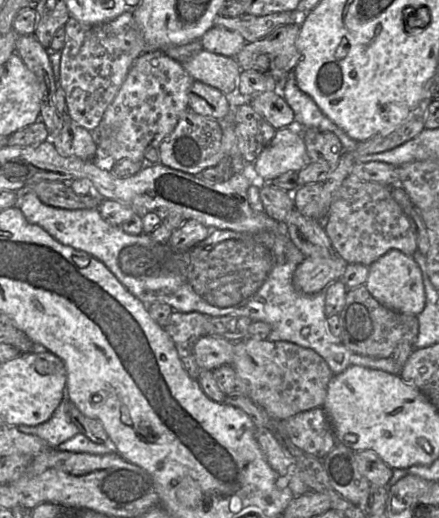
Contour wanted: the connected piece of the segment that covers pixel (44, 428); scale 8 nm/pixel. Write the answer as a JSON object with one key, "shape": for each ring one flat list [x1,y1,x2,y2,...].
{"shape":[[66,386,63,391,61,404,48,421,39,425,19,425,17,429,26,434,37,435,52,448,56,448,61,443,80,433,68,413,68,394]]}

